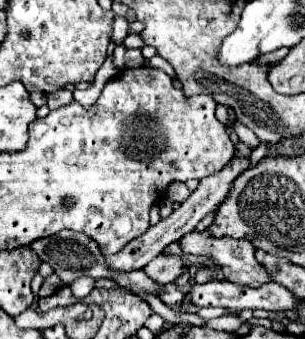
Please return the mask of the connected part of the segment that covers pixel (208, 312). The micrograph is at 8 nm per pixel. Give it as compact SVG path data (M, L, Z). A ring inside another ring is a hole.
M198 307L197 314L205 320L217 318L228 314L229 310L220 307Z

